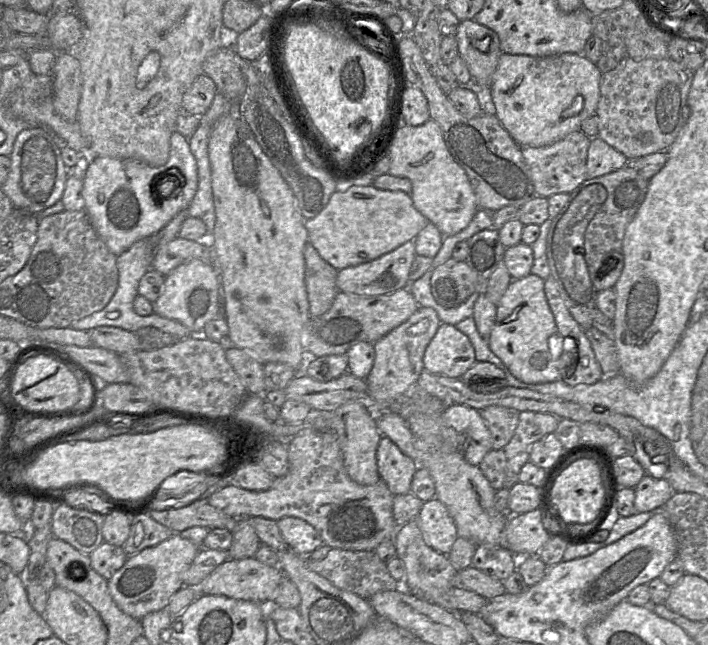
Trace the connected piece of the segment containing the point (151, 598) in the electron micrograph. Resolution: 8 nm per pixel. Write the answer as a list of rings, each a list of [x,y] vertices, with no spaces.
[[[174,533],[169,539],[128,556],[125,564],[108,580],[109,592],[117,606],[129,616],[141,620],[145,615],[166,608],[171,597],[184,586],[184,574],[200,548]]]

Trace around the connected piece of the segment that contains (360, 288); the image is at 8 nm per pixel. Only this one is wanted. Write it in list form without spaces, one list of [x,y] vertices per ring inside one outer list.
[[[410,240],[375,260],[339,270],[336,277],[337,289],[361,296],[377,296],[409,288],[409,272],[415,257],[415,241]]]

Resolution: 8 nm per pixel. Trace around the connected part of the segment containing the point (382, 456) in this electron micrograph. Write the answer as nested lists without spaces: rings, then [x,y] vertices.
[[[382,436],[376,452],[377,469],[382,480],[393,495],[407,494],[418,464],[402,453],[388,437]]]

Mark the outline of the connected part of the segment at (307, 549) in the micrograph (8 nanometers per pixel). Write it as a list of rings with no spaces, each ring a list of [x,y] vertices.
[[[285,517],[276,523],[289,549],[299,556],[308,556],[324,545],[315,528],[302,519]]]

